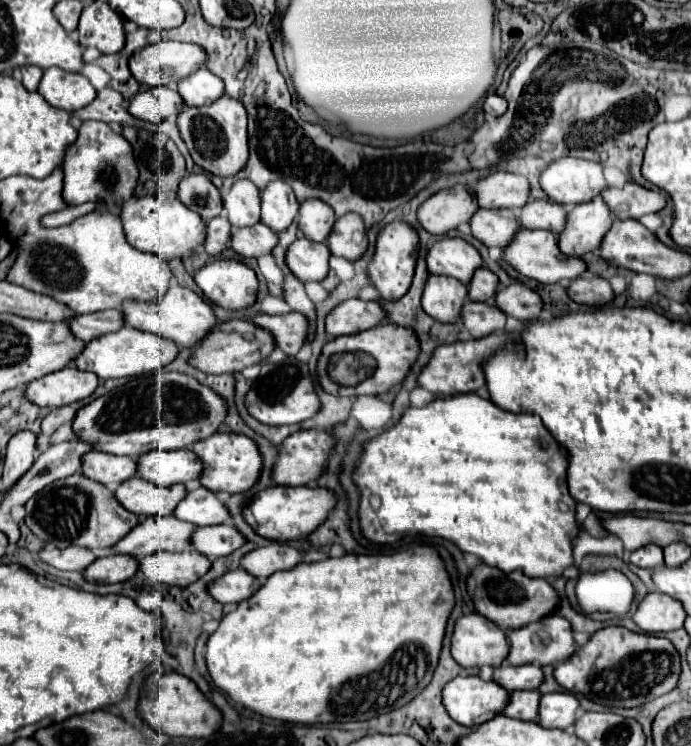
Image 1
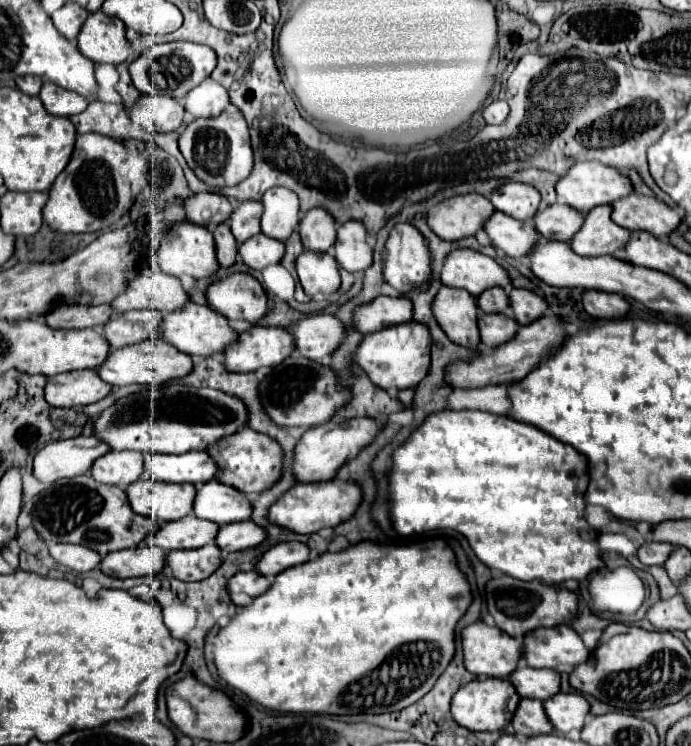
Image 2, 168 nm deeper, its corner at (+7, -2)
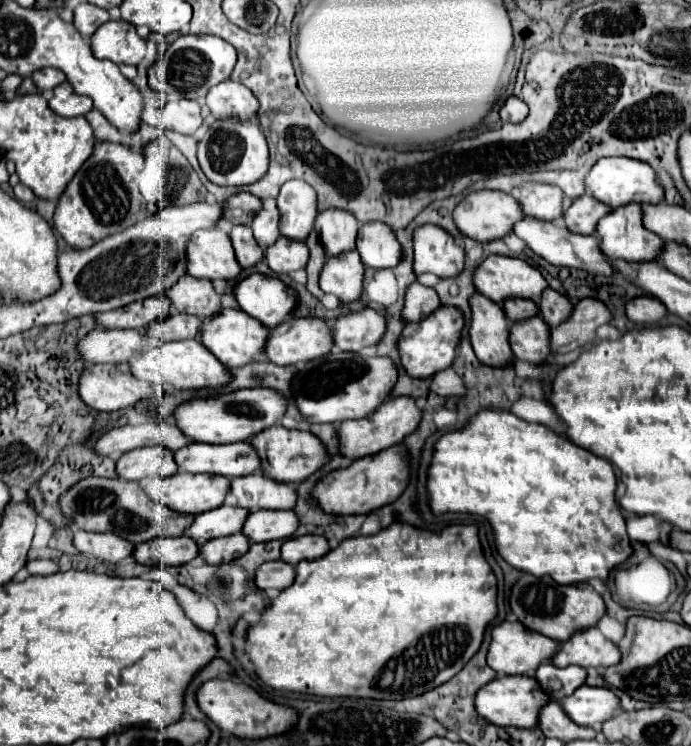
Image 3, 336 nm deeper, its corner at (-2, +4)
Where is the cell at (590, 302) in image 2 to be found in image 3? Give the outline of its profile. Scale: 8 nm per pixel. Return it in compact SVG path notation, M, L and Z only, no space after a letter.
M642 295L626 301L626 315L634 323L654 323L660 317L664 317L664 313L666 313L664 305L654 297Z

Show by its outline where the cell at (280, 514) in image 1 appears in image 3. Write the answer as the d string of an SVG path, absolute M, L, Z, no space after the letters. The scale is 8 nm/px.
M404 445L388 447L376 455L362 457L346 469L336 469L324 475L310 491L308 503L330 515L368 515L398 499L408 483L408 457Z

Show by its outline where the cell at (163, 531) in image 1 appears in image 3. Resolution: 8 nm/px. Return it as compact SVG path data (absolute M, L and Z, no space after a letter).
M220 505L202 515L196 515L190 529L186 529L184 535L186 537L190 535L194 541L198 541L198 545L210 539L216 539L216 537L234 535L242 529L246 515L248 515L246 509L238 509L232 505Z

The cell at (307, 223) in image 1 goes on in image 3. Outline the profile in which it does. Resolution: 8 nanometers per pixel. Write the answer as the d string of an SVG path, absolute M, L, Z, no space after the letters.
M342 209L320 211L314 221L314 229L320 237L326 257L354 249L358 221L348 211L342 211Z

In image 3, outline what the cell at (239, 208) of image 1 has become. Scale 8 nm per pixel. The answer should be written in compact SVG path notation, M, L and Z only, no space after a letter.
M266 199L262 203L262 209L254 215L250 227L252 227L254 239L258 241L258 245L262 249L272 245L280 237L280 231L278 231L278 207L276 207L274 199Z

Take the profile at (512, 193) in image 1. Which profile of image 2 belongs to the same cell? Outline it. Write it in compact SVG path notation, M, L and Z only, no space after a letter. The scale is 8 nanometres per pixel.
M507 181L493 191L491 203L497 211L515 219L533 219L539 209L541 195L533 185Z

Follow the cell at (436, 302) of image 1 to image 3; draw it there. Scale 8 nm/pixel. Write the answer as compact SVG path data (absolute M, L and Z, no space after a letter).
M482 293L470 295L470 343L476 357L486 365L506 365L512 359L508 345L508 319L502 307Z

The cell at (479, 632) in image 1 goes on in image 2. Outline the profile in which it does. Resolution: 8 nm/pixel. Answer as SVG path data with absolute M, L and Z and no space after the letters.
M473 623L463 629L463 655L471 673L507 679L523 657L523 643L499 627Z

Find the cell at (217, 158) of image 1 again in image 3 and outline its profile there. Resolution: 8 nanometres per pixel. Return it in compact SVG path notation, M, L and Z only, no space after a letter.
M216 119L198 143L198 161L204 175L216 185L250 185L268 171L268 145L256 121Z

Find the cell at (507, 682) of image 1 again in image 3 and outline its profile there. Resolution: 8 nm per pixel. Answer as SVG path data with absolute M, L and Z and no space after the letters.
M542 663L536 669L536 679L540 683L540 687L556 701L560 701L562 697L574 693L586 679L586 669L578 667L578 665L570 665L570 667L554 667L550 663Z

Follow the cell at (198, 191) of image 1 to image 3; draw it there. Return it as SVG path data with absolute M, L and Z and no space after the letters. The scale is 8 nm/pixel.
M240 191L230 195L228 201L224 203L224 219L230 223L246 225L252 221L254 213L258 213L260 207L262 207L262 201L258 197L254 197L252 193Z

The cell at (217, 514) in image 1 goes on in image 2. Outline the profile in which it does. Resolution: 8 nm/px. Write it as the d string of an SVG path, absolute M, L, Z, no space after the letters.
M209 481L199 485L197 489L193 513L201 519L225 525L235 521L247 521L253 513L253 505L235 487L229 487L219 481Z

